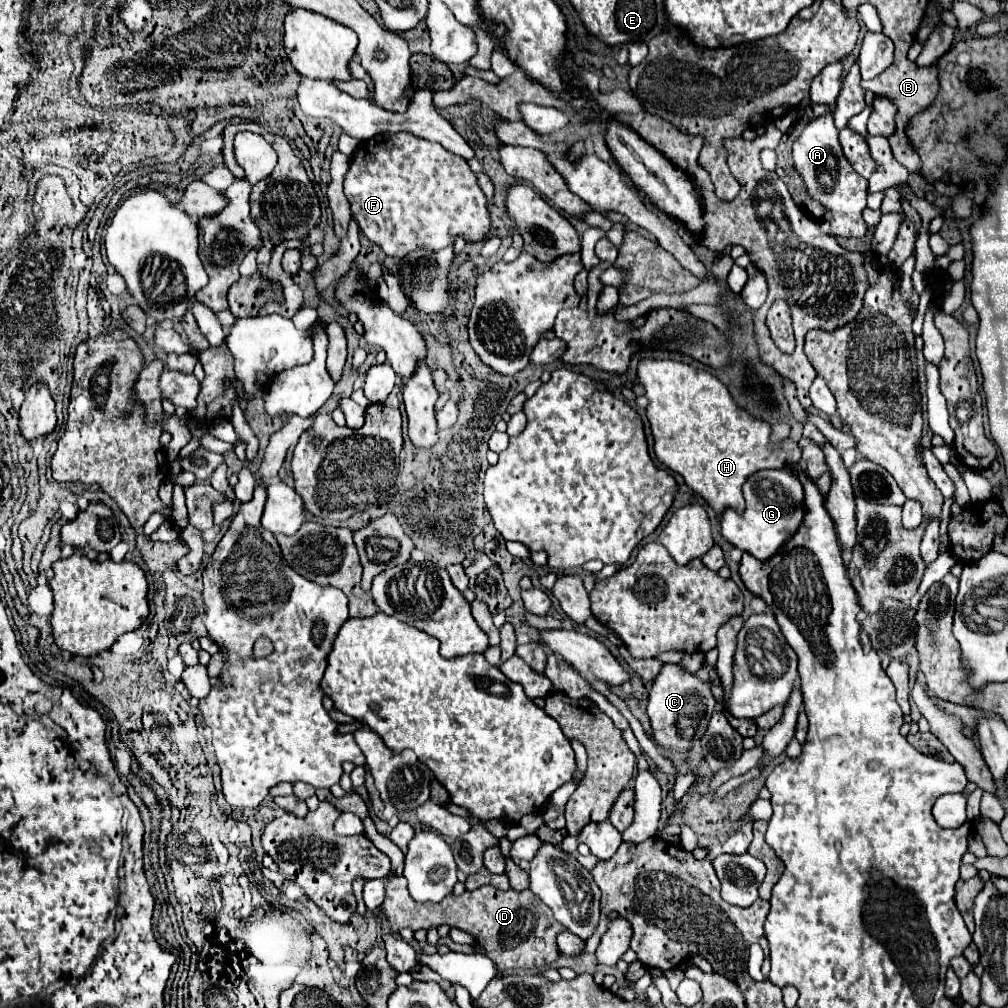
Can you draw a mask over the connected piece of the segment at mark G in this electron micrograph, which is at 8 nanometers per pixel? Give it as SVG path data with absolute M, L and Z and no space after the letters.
M765 469L765 471L757 471L751 477L747 477L747 481L743 485L743 497L745 497L745 503L747 503L743 513L737 513L733 509L725 509L721 513L721 517L719 517L721 535L731 545L739 547L741 551L747 551L753 557L765 561L765 559L773 557L773 553L785 543L785 539L799 527L799 523L803 519L803 487L801 487L799 479L785 469Z

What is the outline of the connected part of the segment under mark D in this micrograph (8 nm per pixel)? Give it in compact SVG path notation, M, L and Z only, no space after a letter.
M391 877L387 883L387 895L381 907L373 911L375 921L387 921L391 933L399 933L409 927L431 929L439 925L457 927L475 937L475 949L483 951L497 967L499 975L507 975L513 969L543 969L553 965L559 959L555 937L565 931L565 927L553 917L551 909L529 889L525 891L501 891L493 889L493 885L481 885L475 891L465 891L463 895L449 895L445 901L433 903L417 903L409 897L405 877Z

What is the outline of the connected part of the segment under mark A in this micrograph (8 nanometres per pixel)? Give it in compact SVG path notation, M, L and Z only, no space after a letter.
M823 115L823 117L817 117L817 119L809 121L805 131L801 133L801 137L793 143L793 163L795 163L795 169L801 175L803 183L805 183L807 195L813 201L817 201L817 203L821 203L825 207L827 213L825 213L823 219L831 225L831 235L833 237L843 237L843 239L861 239L867 233L867 227L865 227L865 223L861 219L861 211L867 205L867 179L861 177L849 165L849 161L843 157L843 151L841 151L837 135L839 135L839 131L833 125L833 115Z

